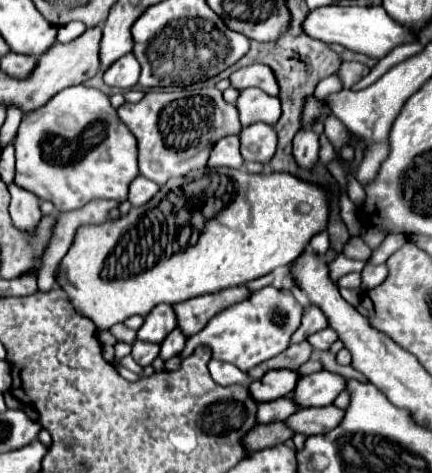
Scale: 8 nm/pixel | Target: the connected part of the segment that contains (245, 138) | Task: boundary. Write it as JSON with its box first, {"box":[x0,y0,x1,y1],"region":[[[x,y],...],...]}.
{"box":[239,122,277,164],"region":[[[263,122],[245,126],[241,130],[239,138],[241,138],[241,154],[247,162],[267,164],[271,160],[271,154],[275,154],[277,134],[271,126],[263,124]]]}

